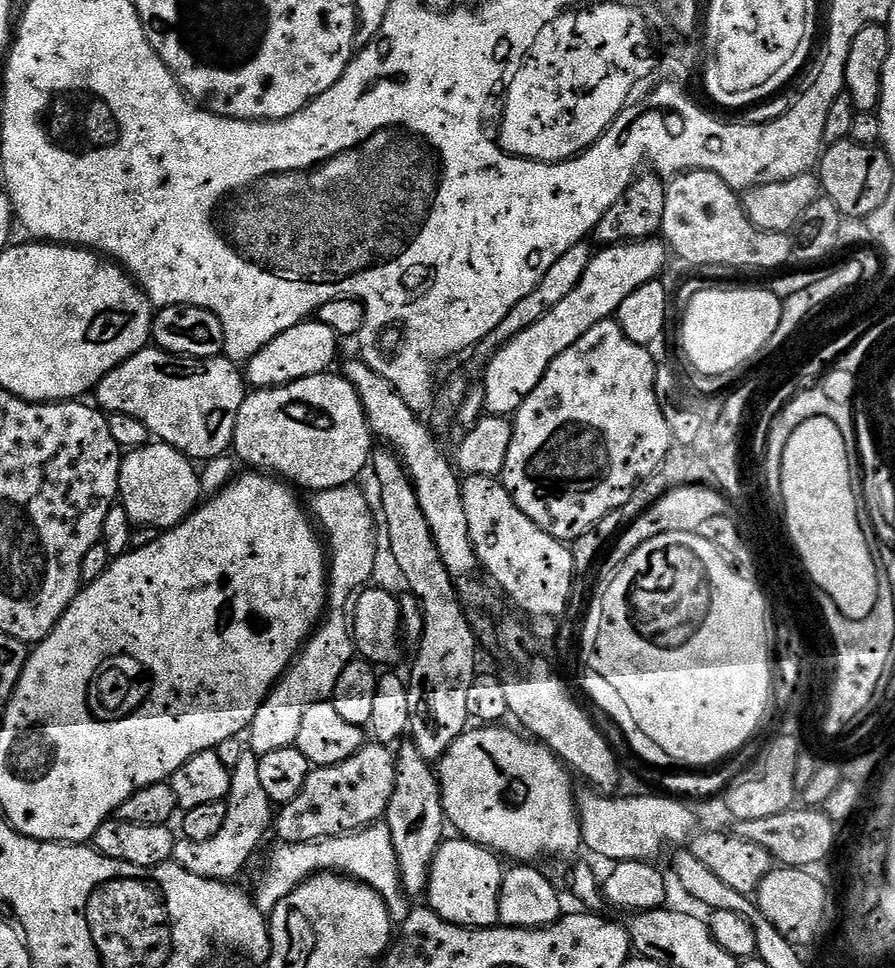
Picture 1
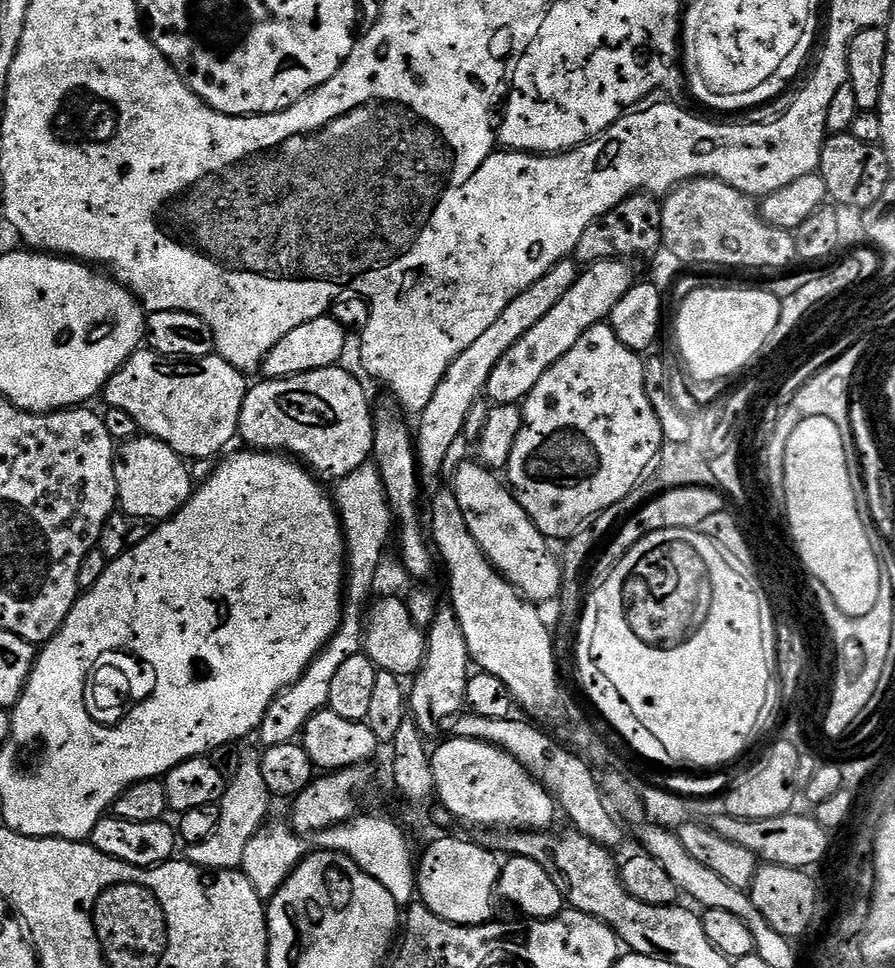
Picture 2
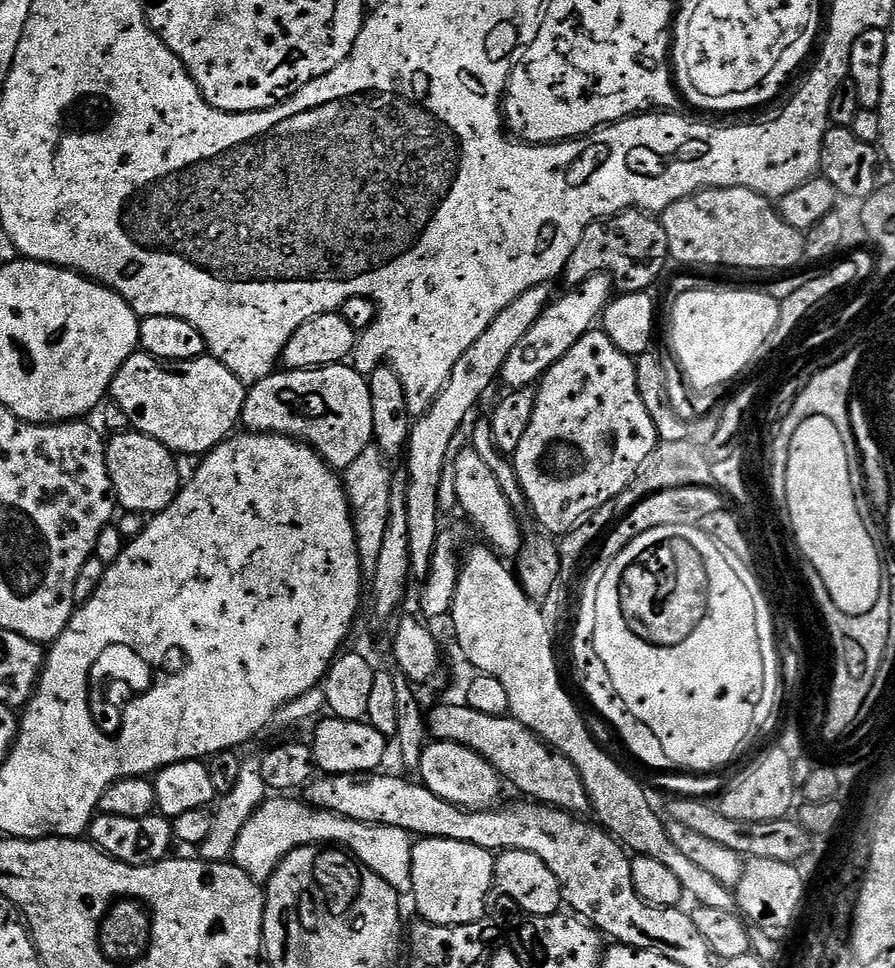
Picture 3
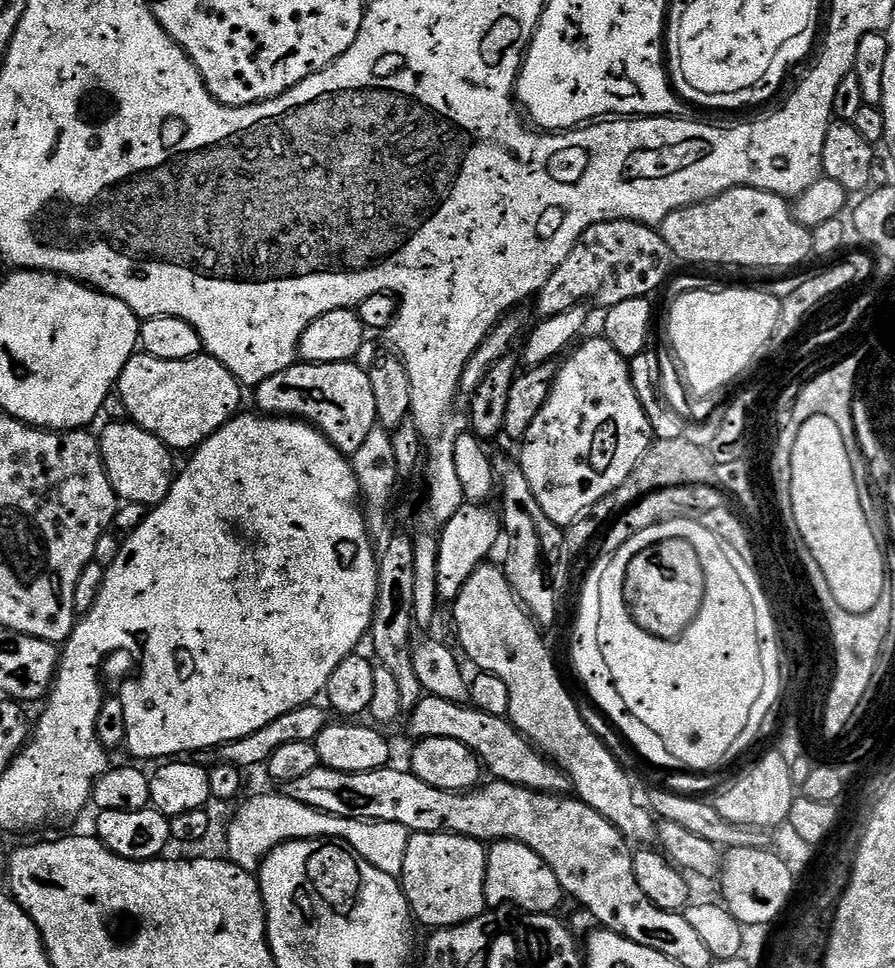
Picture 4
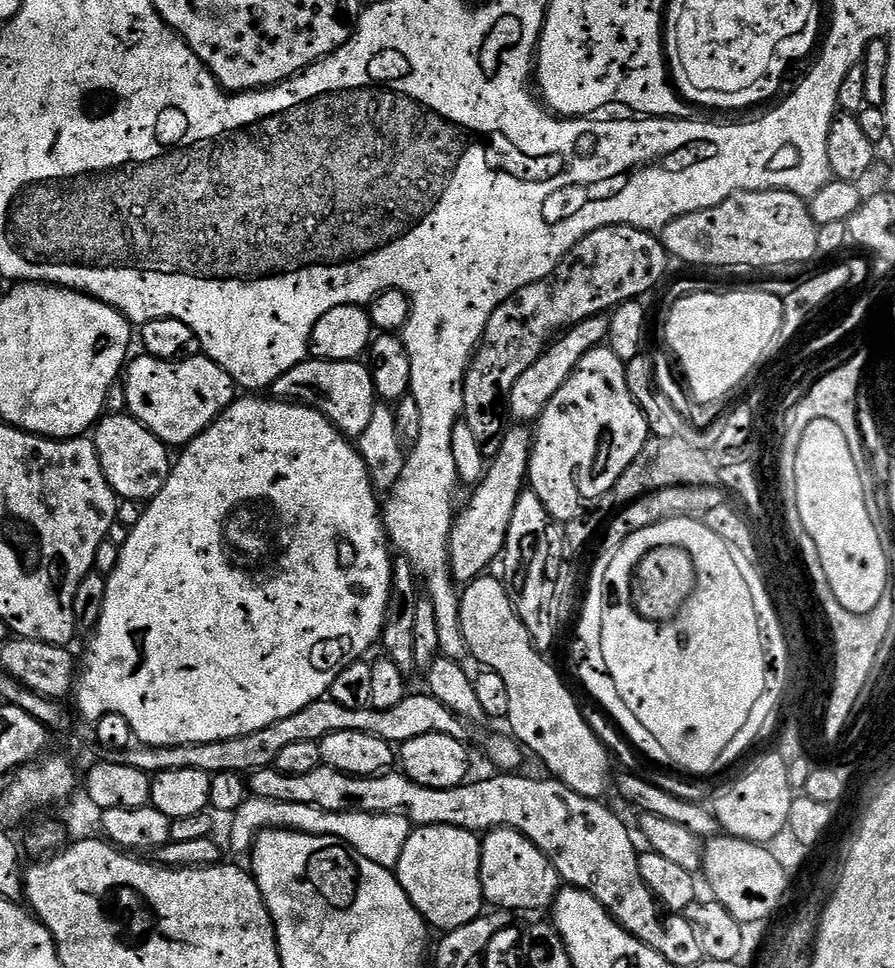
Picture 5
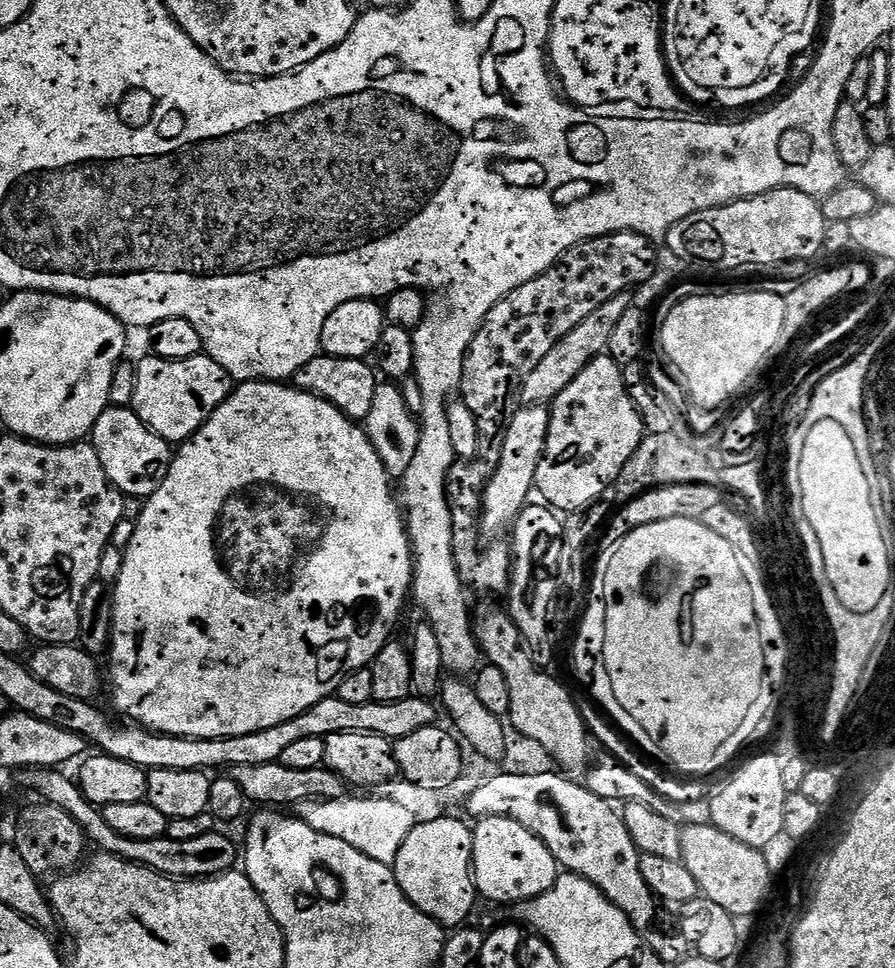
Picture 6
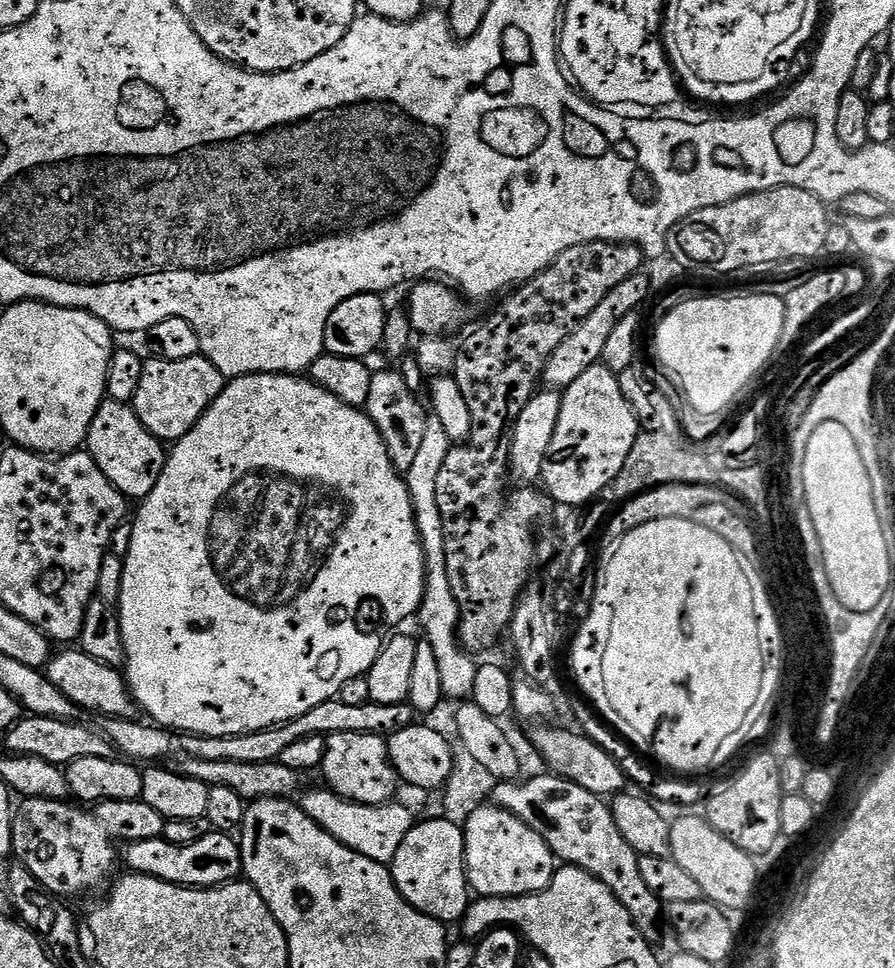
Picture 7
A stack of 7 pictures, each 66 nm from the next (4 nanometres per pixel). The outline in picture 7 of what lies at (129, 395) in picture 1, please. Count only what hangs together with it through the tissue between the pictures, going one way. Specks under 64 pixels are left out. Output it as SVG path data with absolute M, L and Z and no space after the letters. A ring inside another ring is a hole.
M202 354L181 360L148 358L144 361L142 382L138 382L138 390L130 403L132 409L136 411L136 416L142 422L142 426L146 426L146 430L150 434L154 434L161 442L175 442L181 440L200 421L202 414L224 389L225 383L226 377Z

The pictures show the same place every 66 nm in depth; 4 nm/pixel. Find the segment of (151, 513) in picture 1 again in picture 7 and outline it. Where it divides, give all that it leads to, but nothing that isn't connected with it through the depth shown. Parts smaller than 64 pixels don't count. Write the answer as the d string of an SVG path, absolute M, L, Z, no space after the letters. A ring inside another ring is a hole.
M105 399L94 414L94 422L90 422L86 451L94 458L94 462L98 462L102 474L110 478L112 485L125 498L136 499L136 502L143 501L150 490L154 490L166 459L165 445L154 434L150 434L146 426L142 426L131 403L123 404L110 399Z

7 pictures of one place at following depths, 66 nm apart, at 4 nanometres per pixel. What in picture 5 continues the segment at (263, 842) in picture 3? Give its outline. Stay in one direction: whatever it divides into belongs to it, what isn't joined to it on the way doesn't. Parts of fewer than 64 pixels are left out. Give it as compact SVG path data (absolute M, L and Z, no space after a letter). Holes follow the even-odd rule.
M249 795L236 812L231 813L232 825L228 828L228 840L236 852L247 853L251 849L256 833L266 828L291 828L294 832L309 832L315 836L337 836L362 858L378 862L378 866L395 869L398 858L402 858L402 846L410 838L414 827L406 816L394 814L366 814L365 812L327 812L314 806L302 806L290 802L270 802L266 798Z

